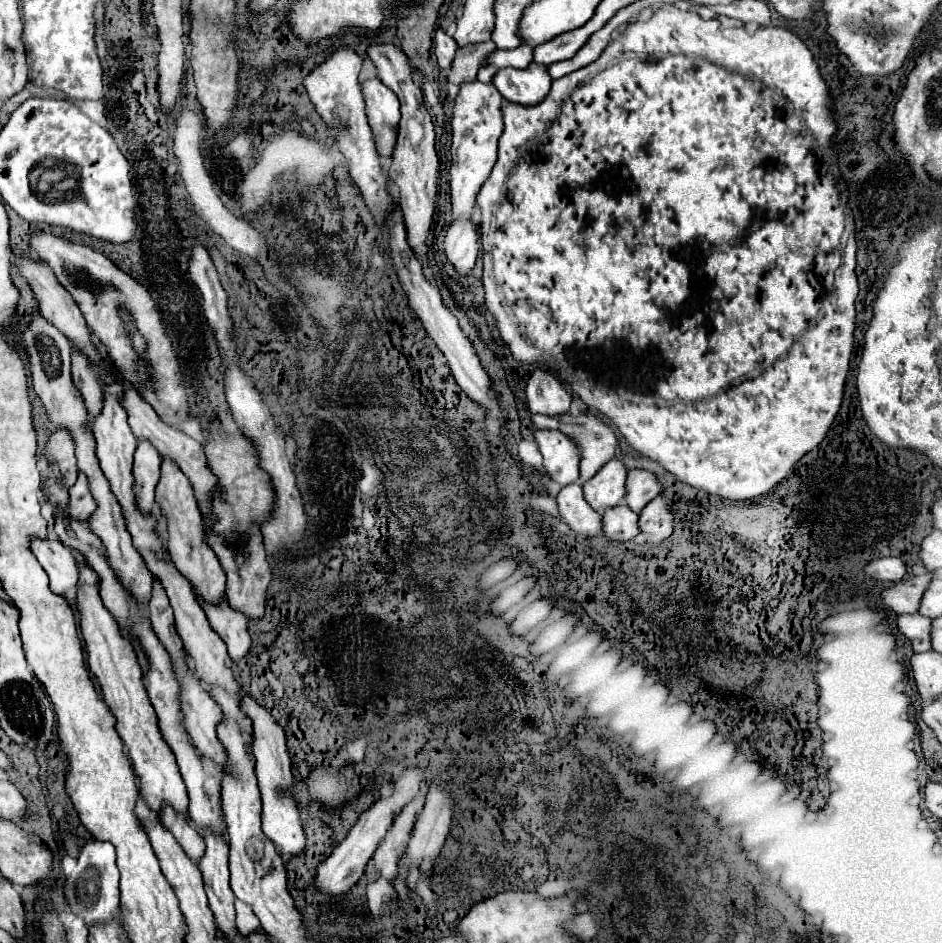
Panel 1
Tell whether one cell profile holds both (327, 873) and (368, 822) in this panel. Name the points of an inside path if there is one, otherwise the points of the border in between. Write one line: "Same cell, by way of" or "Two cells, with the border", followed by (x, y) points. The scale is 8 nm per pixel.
Same cell, by way of (348, 846)

